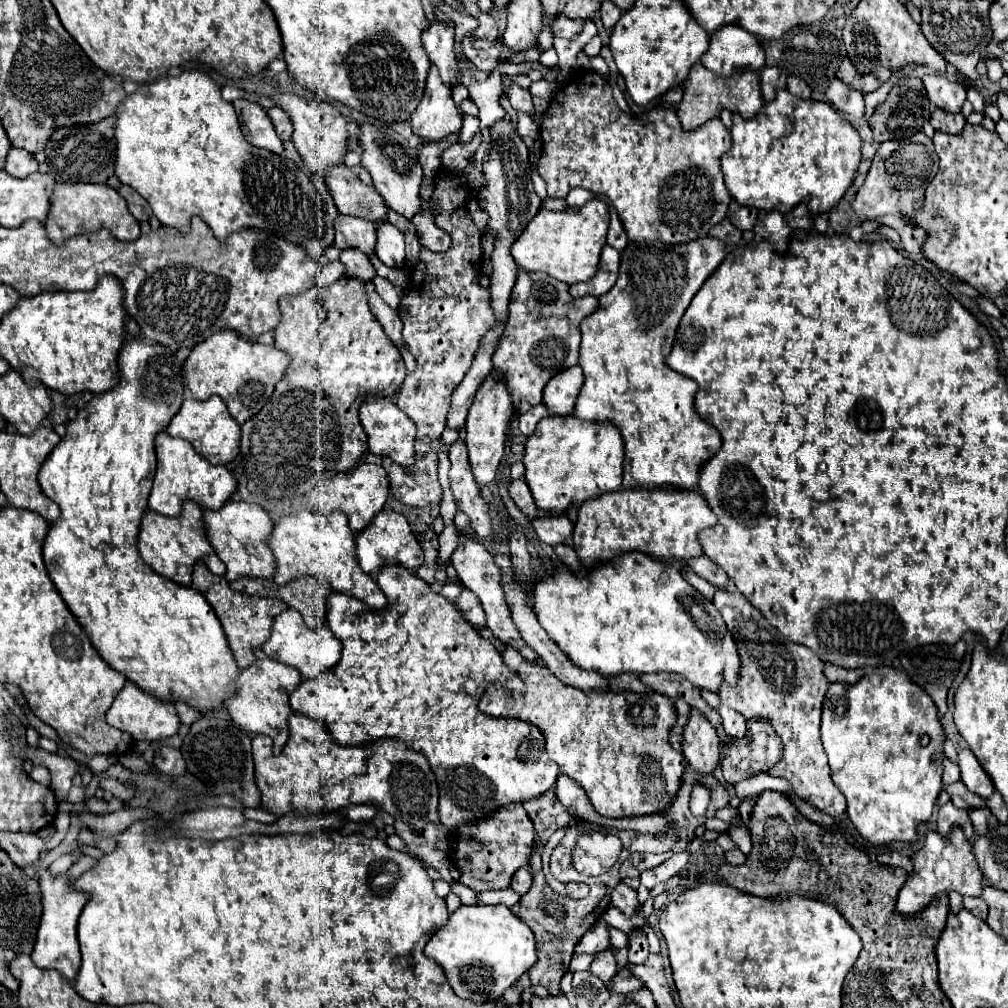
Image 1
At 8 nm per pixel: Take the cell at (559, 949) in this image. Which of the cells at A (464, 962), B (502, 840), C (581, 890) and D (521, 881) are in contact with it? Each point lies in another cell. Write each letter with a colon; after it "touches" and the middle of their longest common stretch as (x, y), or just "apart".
A: touches (534, 938)
B: touches (530, 854)
C: touches (543, 872)
D: touches (532, 880)

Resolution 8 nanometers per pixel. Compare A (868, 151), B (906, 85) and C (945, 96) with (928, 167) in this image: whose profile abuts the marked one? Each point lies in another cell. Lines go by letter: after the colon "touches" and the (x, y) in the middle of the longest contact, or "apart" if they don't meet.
A: touches (871, 159)
B: touches (898, 140)
C: apart

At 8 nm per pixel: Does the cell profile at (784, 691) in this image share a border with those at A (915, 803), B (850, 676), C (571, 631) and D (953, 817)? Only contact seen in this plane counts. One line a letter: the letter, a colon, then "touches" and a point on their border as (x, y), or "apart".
A: touches (826, 754)
B: touches (825, 674)
C: touches (734, 645)
D: apart

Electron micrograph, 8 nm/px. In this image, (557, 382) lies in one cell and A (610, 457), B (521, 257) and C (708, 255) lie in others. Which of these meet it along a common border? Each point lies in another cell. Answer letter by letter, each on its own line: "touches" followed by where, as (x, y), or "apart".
A: touches (562, 414)
B: apart
C: touches (581, 387)

